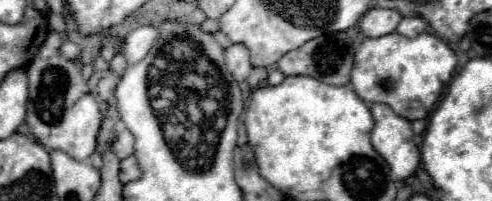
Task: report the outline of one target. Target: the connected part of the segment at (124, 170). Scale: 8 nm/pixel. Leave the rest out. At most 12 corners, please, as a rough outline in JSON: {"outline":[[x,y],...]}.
{"outline":[[135,156],[123,158],[119,168],[121,182],[141,176]]}

